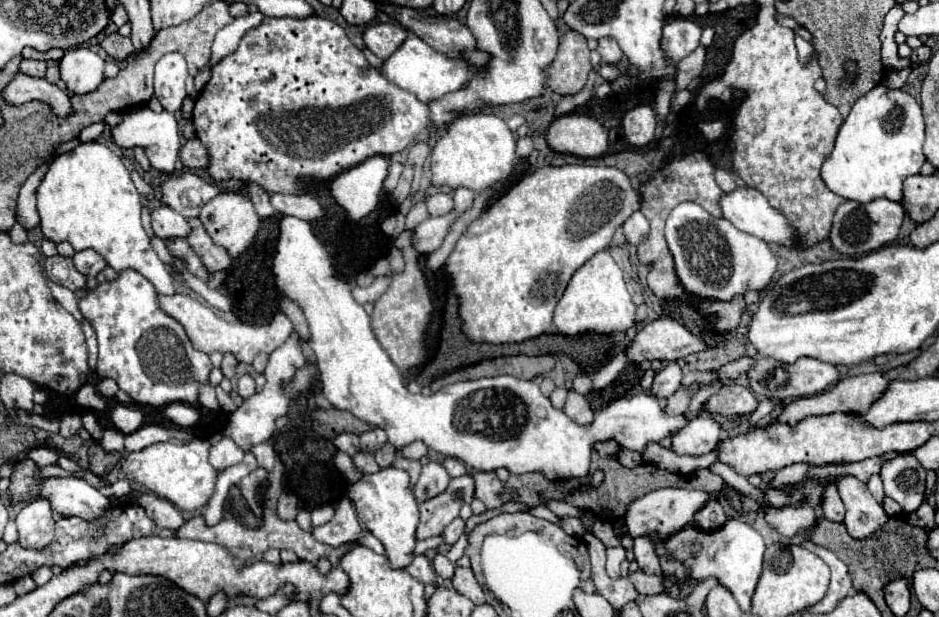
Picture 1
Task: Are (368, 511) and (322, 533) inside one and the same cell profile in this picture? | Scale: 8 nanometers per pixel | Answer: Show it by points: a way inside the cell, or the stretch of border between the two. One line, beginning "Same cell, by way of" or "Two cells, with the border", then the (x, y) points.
Two cells, with the border (346, 496), (353, 502), (362, 526), (381, 541), (382, 546), (385, 548), (384, 554)

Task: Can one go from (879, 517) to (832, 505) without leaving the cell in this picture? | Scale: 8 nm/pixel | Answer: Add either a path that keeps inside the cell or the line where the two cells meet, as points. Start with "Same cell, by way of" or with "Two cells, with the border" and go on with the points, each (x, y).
Two cells, with the border (836, 484), (836, 488), (838, 489), (839, 495), (841, 496), (841, 499), (843, 500), (846, 509), (844, 523)

